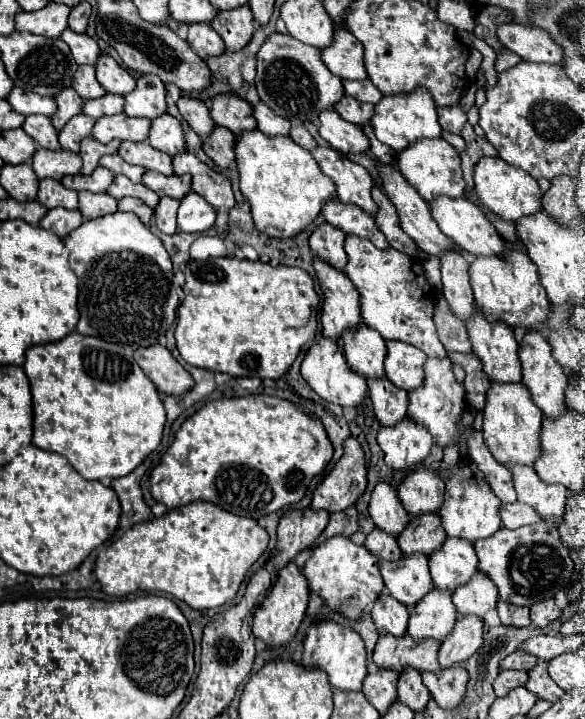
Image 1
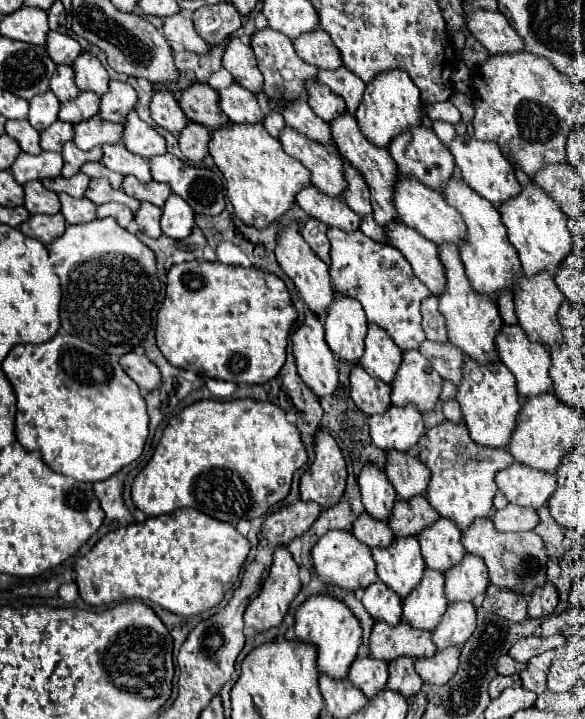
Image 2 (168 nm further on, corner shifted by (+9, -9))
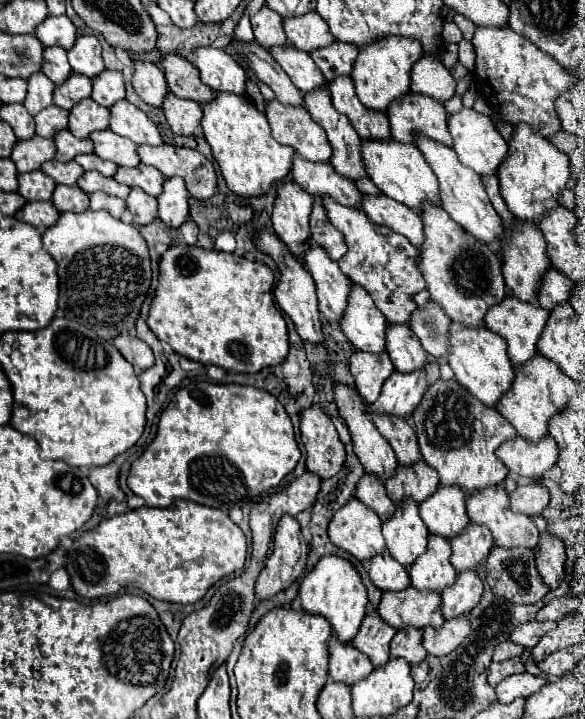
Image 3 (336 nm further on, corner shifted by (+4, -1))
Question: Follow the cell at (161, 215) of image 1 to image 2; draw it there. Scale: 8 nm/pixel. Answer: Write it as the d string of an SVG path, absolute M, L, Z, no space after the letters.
M143 202L141 208L135 212L135 222L139 224L139 230L151 238L159 238L161 232L161 208Z

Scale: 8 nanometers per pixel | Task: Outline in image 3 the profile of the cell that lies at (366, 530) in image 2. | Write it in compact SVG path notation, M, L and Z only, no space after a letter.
M364 474L360 478L360 482L356 486L356 496L364 504L368 504L380 516L382 522L386 522L386 518L390 518L396 510L396 504L386 494L384 482L380 478L374 478L372 474Z

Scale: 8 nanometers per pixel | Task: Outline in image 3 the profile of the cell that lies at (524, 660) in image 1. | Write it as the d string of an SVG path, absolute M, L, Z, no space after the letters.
M504 640L494 648L492 660L502 662L502 660L508 660L508 658L514 658L514 656L522 656L522 652L524 652L524 646L518 646L518 644L510 642L510 640Z

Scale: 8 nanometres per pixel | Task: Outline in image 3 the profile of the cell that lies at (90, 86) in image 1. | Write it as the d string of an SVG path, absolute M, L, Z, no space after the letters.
M48 46L44 48L44 60L42 60L42 74L46 74L54 84L60 84L70 74L70 64L66 58L66 50L60 46Z

